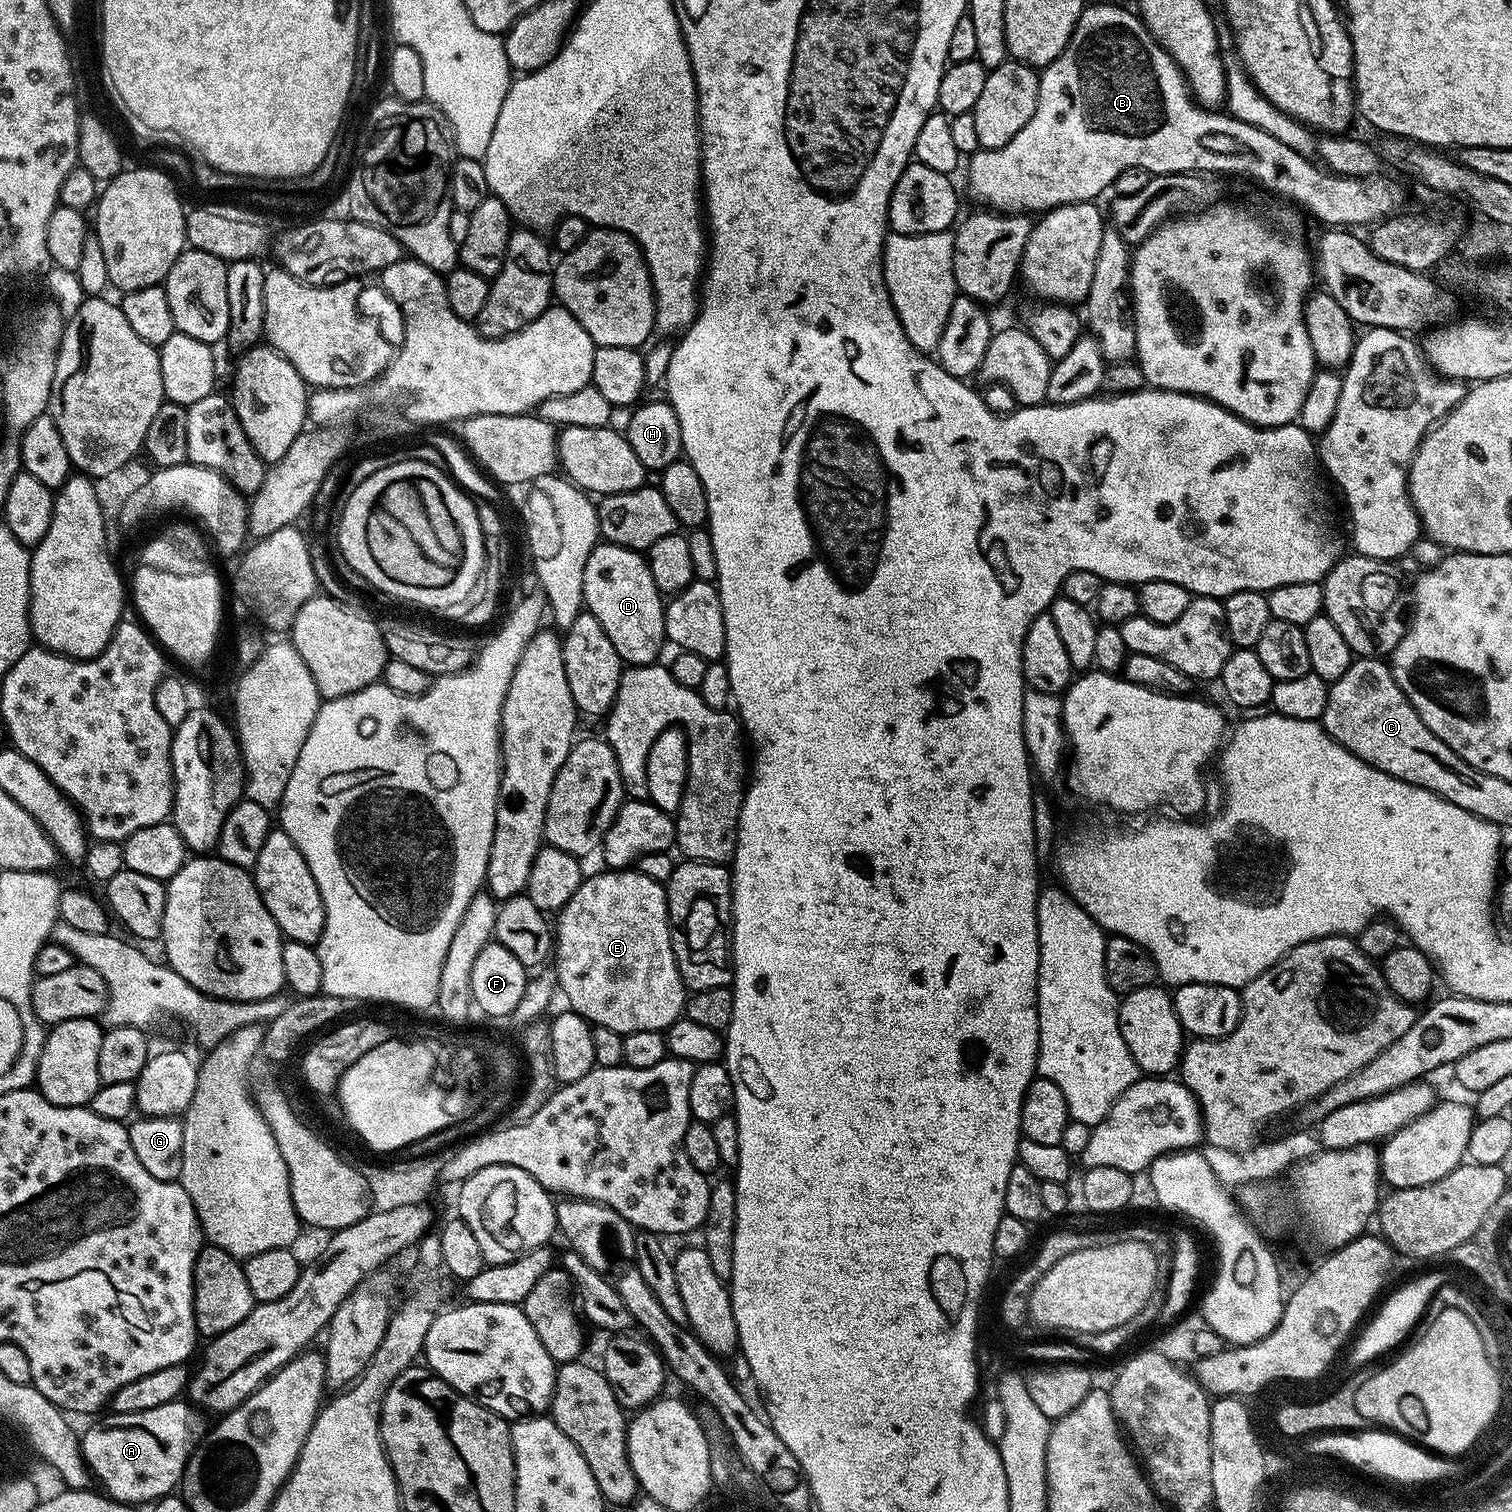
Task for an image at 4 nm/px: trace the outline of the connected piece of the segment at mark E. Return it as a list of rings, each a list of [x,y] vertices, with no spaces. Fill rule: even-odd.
[[[603,870],[597,876],[581,879],[578,890],[574,890],[574,898],[566,902],[564,909],[554,920],[554,971],[559,991],[568,999],[567,1007],[581,1018],[597,1028],[609,1028],[621,1034],[654,1030],[664,1032],[675,1020],[681,1019],[686,1003],[684,980],[676,965],[676,955],[672,949],[672,927],[668,925],[668,893],[665,885],[654,882],[654,878],[646,878],[639,870]]]

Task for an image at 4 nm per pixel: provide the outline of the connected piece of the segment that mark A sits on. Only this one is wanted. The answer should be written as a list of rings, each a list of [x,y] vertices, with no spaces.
[[[180,1398],[170,1401],[166,1406],[154,1406],[154,1410],[138,1410],[138,1414],[112,1412],[105,1420],[98,1421],[88,1433],[83,1433],[80,1452],[95,1483],[100,1483],[99,1487],[111,1499],[133,1506],[147,1505],[173,1495],[181,1487],[188,1460],[206,1435],[204,1419],[206,1416],[201,1409]]]

